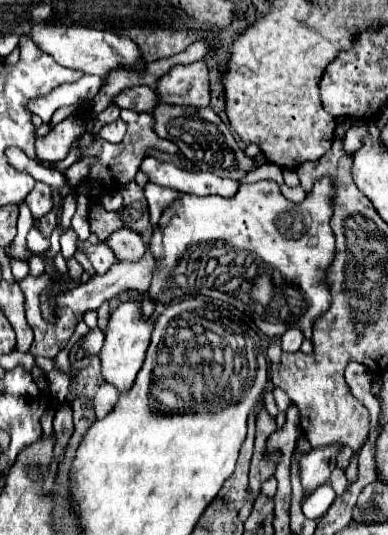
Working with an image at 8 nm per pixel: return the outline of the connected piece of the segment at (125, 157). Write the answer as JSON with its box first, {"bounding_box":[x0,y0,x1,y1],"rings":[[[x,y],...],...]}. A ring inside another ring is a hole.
{"bounding_box":[82,110,180,184],"rings":[[[122,110],[120,118],[128,122],[128,132],[126,132],[124,140],[118,146],[110,146],[108,142],[102,142],[100,138],[96,138],[96,142],[82,152],[82,156],[96,156],[98,158],[98,162],[92,166],[88,178],[98,180],[98,182],[100,182],[100,178],[114,182],[114,174],[118,174],[118,184],[126,184],[126,182],[134,180],[134,176],[136,176],[138,168],[140,168],[140,162],[144,160],[148,148],[158,148],[158,150],[164,150],[164,152],[170,154],[178,154],[180,152],[175,142],[172,142],[172,140],[162,140],[162,138],[158,138],[154,134],[154,116],[152,114]]]}

